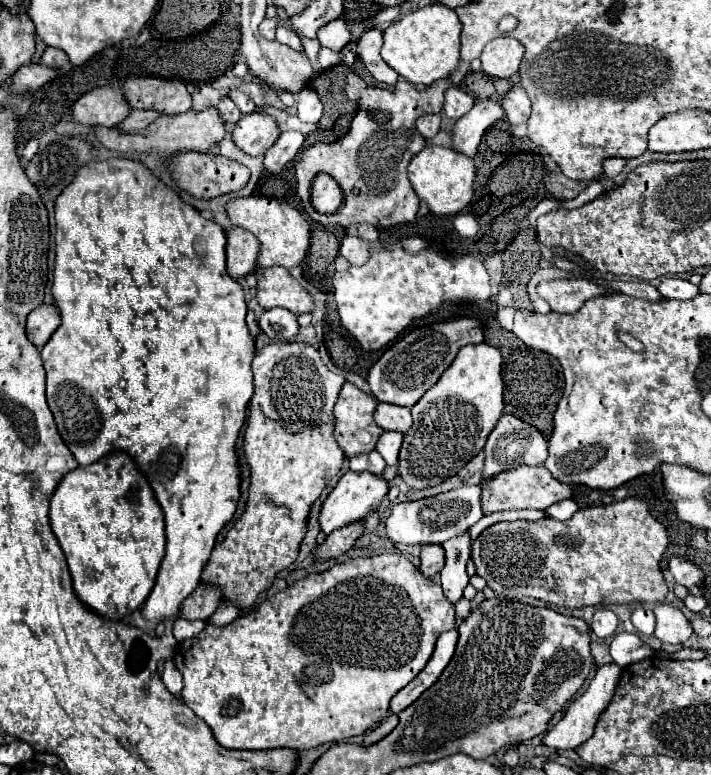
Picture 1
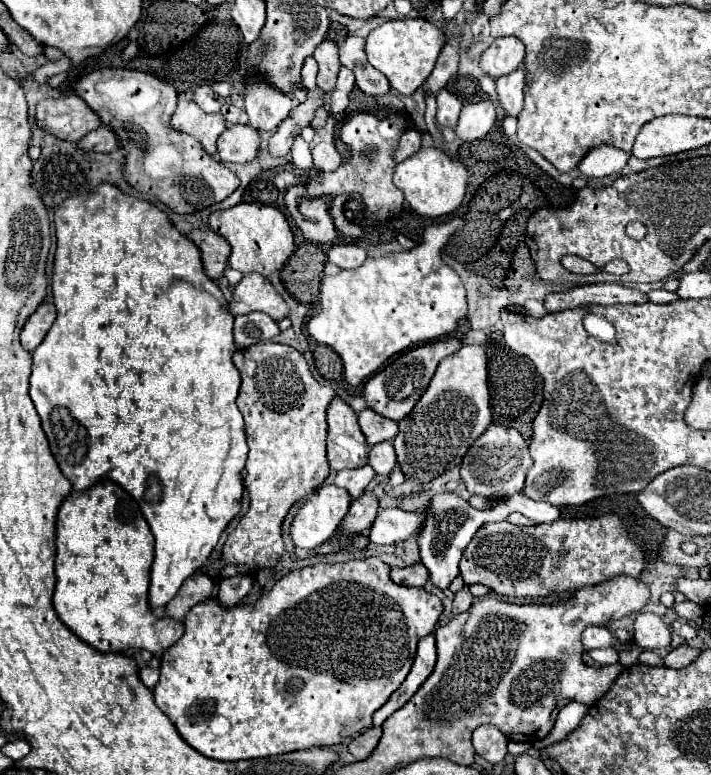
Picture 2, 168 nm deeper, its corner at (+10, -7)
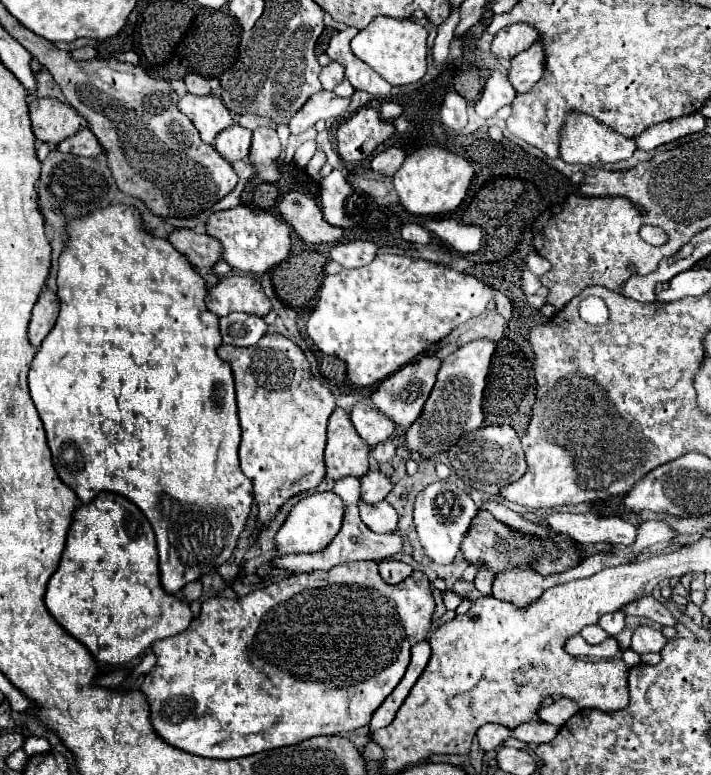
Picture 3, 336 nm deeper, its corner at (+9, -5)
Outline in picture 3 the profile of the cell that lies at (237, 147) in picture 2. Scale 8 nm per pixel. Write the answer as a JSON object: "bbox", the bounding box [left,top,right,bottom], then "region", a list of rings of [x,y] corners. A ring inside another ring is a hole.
{"bbox":[214,125,252,163],"region":[[[232,125],[232,127],[218,133],[214,147],[228,163],[234,163],[234,161],[244,161],[248,157],[250,141],[252,141],[250,129],[240,127],[240,125]]]}

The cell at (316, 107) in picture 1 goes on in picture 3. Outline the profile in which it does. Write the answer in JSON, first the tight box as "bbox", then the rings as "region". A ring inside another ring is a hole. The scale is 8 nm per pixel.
{"bbox":[294,141,316,169],"region":[[[308,141],[308,143],[304,143],[302,147],[298,147],[296,153],[294,153],[294,163],[296,163],[296,167],[304,169],[306,163],[312,159],[314,151],[316,151],[316,141]]]}

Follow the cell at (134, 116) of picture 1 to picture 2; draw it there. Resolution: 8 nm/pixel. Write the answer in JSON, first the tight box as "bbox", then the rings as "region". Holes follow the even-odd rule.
{"bbox":[79,125,119,153],"region":[[[101,125],[97,131],[91,131],[79,141],[81,149],[91,149],[91,151],[101,151],[101,153],[111,153],[119,149],[119,139],[115,131],[107,125]]]}

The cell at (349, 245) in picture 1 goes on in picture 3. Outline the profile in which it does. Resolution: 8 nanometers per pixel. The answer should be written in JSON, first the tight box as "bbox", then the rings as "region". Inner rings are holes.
{"bbox":[332,241,376,267],"region":[[[348,241],[338,243],[332,249],[332,261],[340,263],[342,267],[364,267],[376,257],[376,245],[372,241]]]}

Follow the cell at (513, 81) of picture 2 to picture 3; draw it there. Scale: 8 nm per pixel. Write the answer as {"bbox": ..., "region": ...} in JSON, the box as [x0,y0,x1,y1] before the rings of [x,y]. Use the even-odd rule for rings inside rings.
{"bbox":[508,41,544,93],"region":[[[536,41],[532,43],[532,47],[512,57],[508,77],[516,93],[526,93],[532,89],[532,85],[536,85],[542,73],[544,73],[544,49],[542,49],[542,43]]]}

